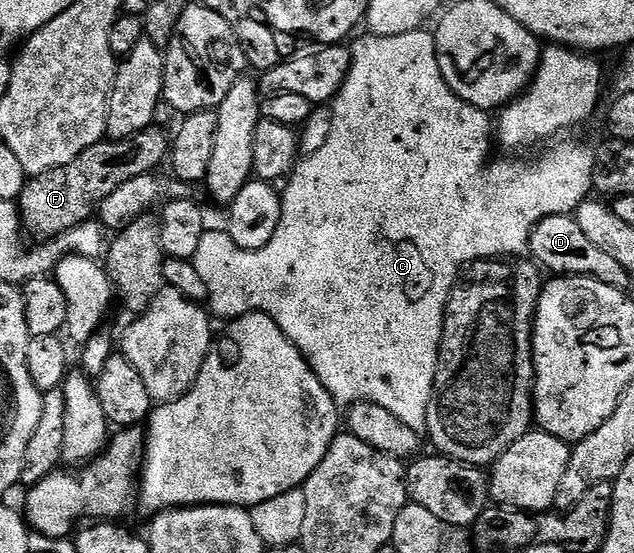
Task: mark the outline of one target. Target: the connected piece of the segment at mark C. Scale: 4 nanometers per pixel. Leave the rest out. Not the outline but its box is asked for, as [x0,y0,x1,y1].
[193,29,595,433]

